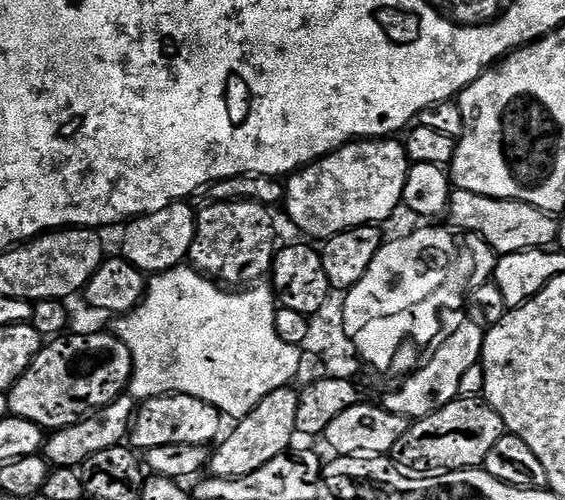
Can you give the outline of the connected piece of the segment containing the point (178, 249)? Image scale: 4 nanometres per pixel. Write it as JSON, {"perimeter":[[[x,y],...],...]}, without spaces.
{"perimeter":[[[175,201],[174,204],[164,207],[164,211],[135,217],[121,230],[123,231],[121,256],[125,257],[128,263],[135,265],[141,273],[147,275],[177,269],[190,256],[192,239],[196,235],[197,226],[198,215],[195,206],[190,206],[186,201]]]}

